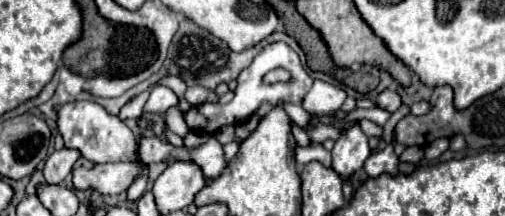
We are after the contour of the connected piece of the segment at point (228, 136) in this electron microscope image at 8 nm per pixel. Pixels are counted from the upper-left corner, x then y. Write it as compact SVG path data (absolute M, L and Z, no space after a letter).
M233 125L222 127L218 133L215 133L215 137L222 145L226 145L230 142L236 142L240 145L243 142L242 139L237 138L235 134L235 126Z

